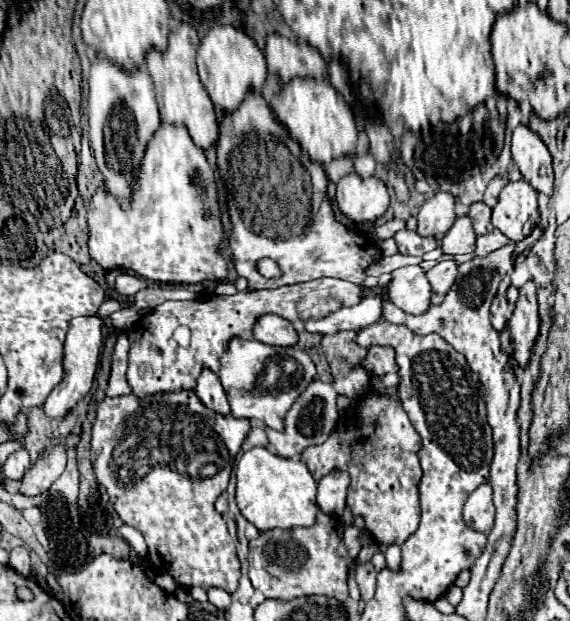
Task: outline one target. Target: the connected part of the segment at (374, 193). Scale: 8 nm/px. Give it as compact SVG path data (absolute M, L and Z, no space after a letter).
M348 173L336 185L336 203L346 217L364 223L384 215L390 205L390 195L384 181L376 175L360 177L358 173Z

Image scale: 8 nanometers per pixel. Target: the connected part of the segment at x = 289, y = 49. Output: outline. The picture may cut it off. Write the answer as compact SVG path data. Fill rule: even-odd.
M268 35L266 39L266 63L268 73L278 73L280 81L286 85L294 77L304 77L304 63L300 59L298 43L282 37L282 35Z

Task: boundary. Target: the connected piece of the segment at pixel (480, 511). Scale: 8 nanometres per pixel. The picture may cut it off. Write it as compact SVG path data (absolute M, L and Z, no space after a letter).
M484 483L476 491L472 491L472 495L468 495L464 503L464 521L472 525L476 531L488 535L494 517L496 517L496 507L492 503L492 487Z

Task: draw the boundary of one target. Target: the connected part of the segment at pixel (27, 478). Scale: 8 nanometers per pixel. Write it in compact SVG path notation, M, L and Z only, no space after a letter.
M56 445L42 453L42 459L22 477L20 493L34 497L42 495L50 489L50 485L64 473L66 469L66 451L64 445Z

